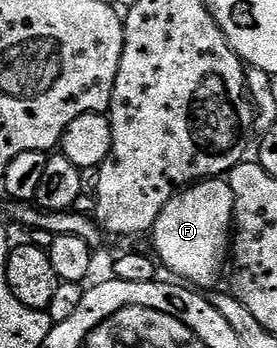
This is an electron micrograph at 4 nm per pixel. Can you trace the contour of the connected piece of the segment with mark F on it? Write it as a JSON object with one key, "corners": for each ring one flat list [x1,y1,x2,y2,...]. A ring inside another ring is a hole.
{"corners":[[204,179,178,190,165,203,153,230,162,268,172,269,177,276,184,277,179,279,195,287,213,284,223,269,223,260,229,257,234,220,235,193,230,180]]}

